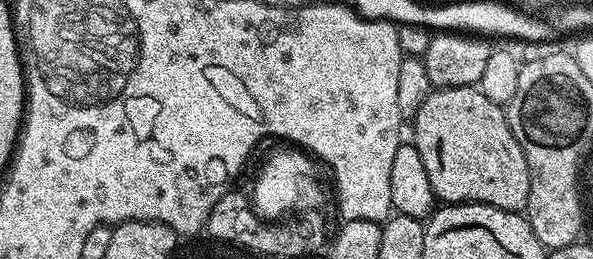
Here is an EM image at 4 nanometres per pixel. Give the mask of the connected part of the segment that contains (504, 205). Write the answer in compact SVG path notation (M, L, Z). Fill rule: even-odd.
M475 86L435 88L417 108L413 125L413 144L440 203L480 202L502 210L526 211L532 174L500 103L489 100Z

